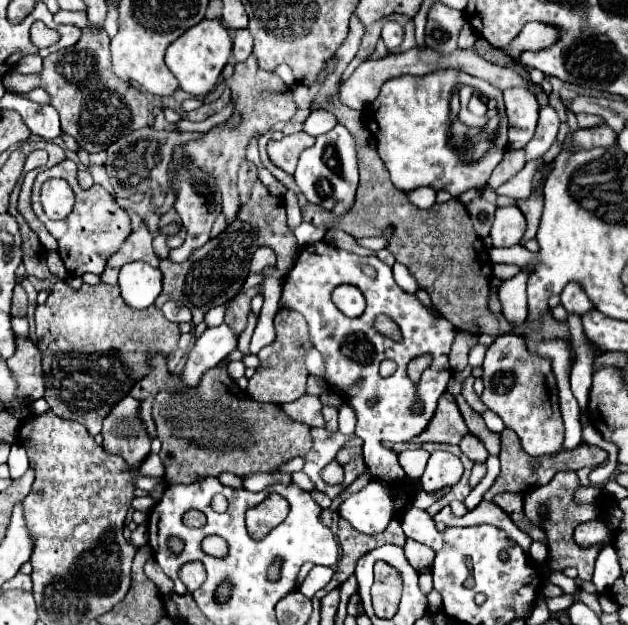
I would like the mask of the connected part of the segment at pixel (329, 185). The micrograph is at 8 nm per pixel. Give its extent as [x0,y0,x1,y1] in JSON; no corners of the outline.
[293,125,359,215]

